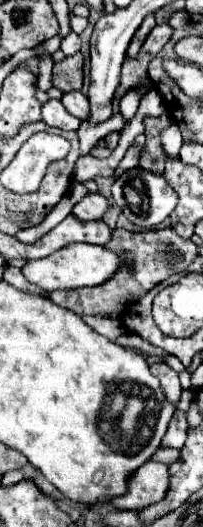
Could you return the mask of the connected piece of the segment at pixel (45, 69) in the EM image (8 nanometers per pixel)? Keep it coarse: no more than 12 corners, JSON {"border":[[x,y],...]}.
{"border":[[50,53],[38,55],[38,87],[48,91],[52,87]]}

